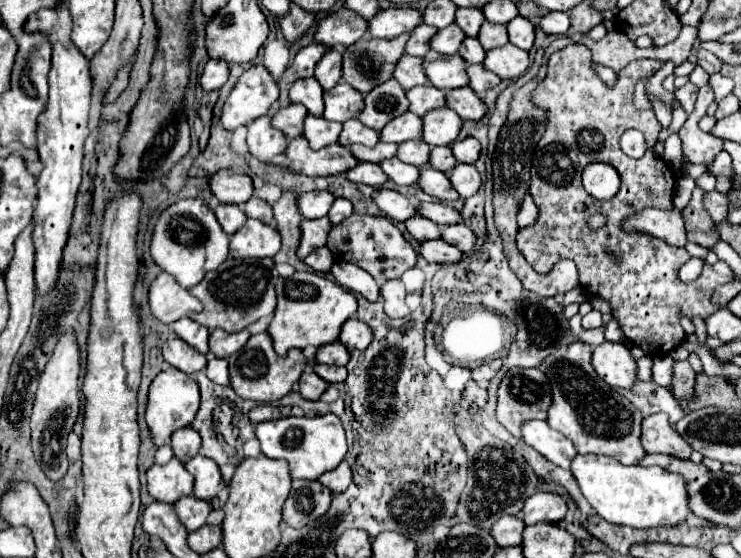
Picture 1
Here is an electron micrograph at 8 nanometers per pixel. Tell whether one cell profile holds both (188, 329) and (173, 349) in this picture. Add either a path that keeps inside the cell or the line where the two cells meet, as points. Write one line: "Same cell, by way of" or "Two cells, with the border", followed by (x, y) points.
Two cells, with the border (172, 335), (176, 335), (180, 338), (183, 338), (184, 342), (190, 344), (192, 348), (195, 348), (196, 350), (198, 350), (198, 352), (207, 355)

